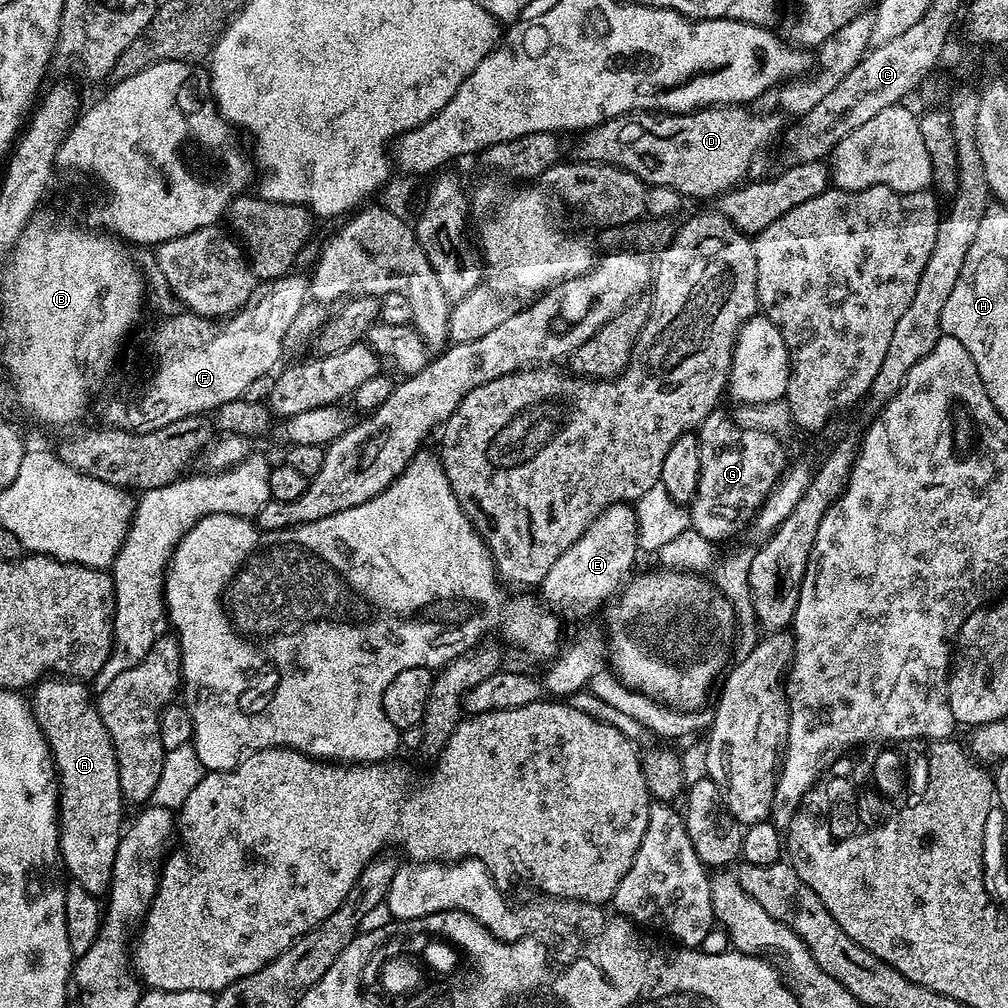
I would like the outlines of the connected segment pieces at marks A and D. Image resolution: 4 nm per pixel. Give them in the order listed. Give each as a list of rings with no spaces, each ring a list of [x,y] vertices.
[[[45,678],[31,689],[30,703],[32,712],[36,716],[36,721],[40,729],[43,730],[44,737],[48,740],[48,747],[52,753],[52,762],[55,764],[58,773],[58,783],[60,786],[60,859],[64,862],[64,871],[70,877],[71,883],[82,886],[82,890],[86,890],[91,896],[100,898],[112,887],[114,854],[118,854],[118,842],[126,827],[126,819],[124,820],[126,801],[122,794],[122,788],[118,786],[118,758],[116,757],[116,747],[110,736],[110,730],[106,730],[106,722],[102,722],[102,714],[96,709],[93,693],[88,693],[88,688],[89,685],[87,683],[71,678]]]
[[[713,106],[698,108],[694,112],[675,114],[653,114],[636,112],[626,116],[616,116],[602,122],[597,128],[589,128],[579,137],[575,159],[593,164],[613,164],[625,168],[630,174],[643,180],[649,186],[669,187],[679,192],[681,197],[693,196],[696,200],[719,198],[725,192],[745,183],[752,163],[782,136],[779,115],[759,116],[744,106]]]

